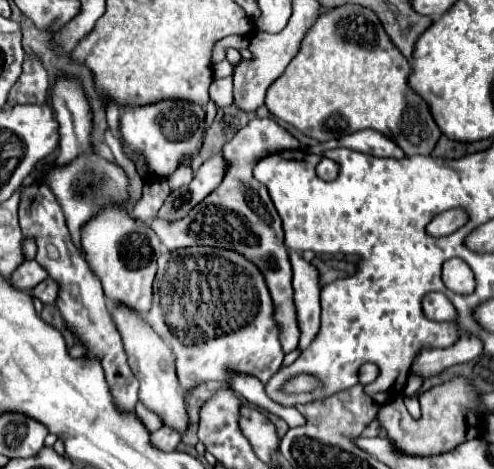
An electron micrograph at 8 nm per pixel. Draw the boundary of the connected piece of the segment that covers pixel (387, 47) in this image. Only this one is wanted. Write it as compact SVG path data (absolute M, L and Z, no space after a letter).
M344 4L320 16L310 28L310 32L306 32L298 54L286 66L284 74L268 88L266 108L274 114L274 118L292 124L302 134L318 142L372 128L388 138L394 138L394 142L406 152L406 156L428 156L440 138L440 128L432 120L428 104L416 92L410 90L408 76L410 62L392 44L378 16L368 8Z

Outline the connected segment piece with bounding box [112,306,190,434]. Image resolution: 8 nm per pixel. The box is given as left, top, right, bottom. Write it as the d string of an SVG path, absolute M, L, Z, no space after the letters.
M112 306L112 318L122 336L124 350L128 354L128 364L140 382L140 400L162 418L164 426L168 426L180 434L186 434L190 422L188 422L188 412L186 412L186 404L184 404L184 394L180 392L180 384L178 384L178 378L174 372L172 350L152 330L152 326L146 320L142 320L142 316L128 310L126 306L120 306L120 308Z

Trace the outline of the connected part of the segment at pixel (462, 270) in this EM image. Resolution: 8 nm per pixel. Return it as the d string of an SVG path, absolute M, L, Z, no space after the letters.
M452 258L452 260L448 260L444 264L442 280L444 280L446 288L456 292L456 294L470 294L470 292L474 292L474 272L460 258Z

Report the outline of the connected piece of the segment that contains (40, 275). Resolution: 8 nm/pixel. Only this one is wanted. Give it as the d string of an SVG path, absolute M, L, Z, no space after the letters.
M26 260L24 264L20 264L20 268L16 268L16 272L12 272L10 284L14 288L28 292L36 284L40 284L44 278L48 278L48 272L40 264L36 264L36 260Z

